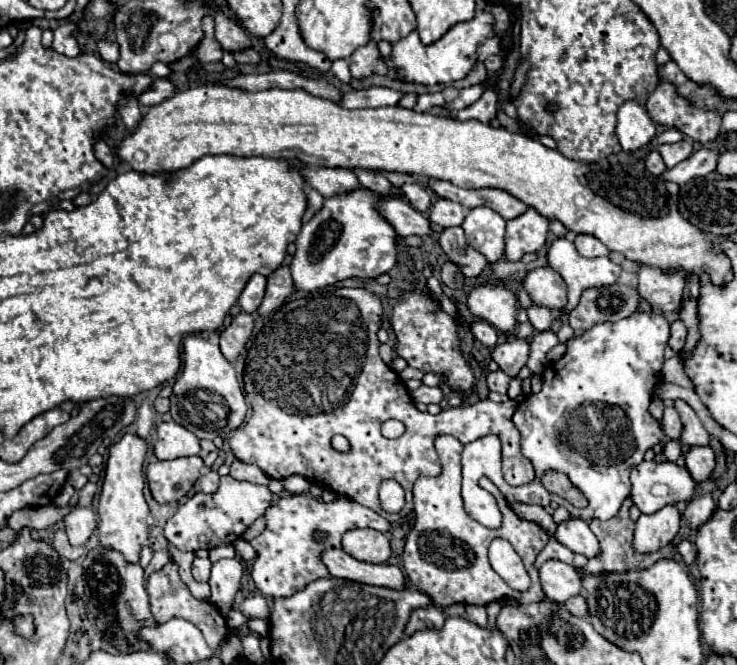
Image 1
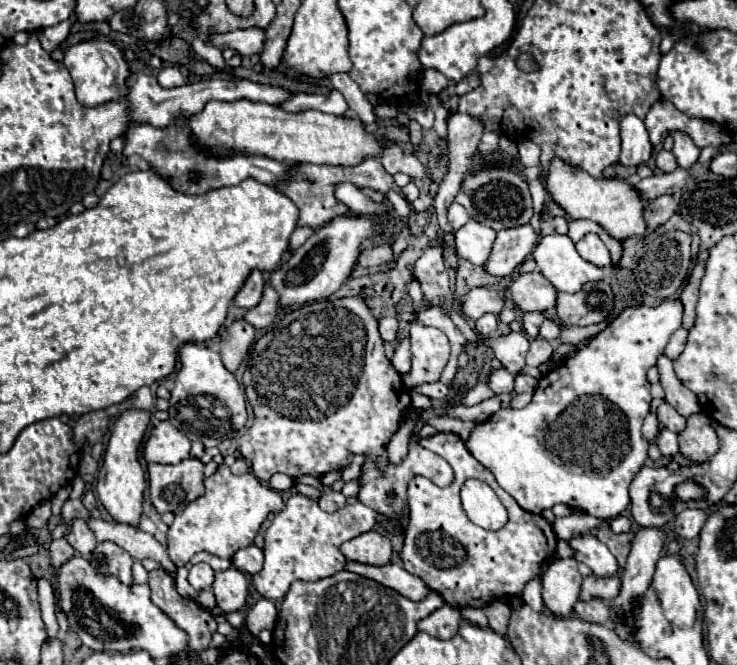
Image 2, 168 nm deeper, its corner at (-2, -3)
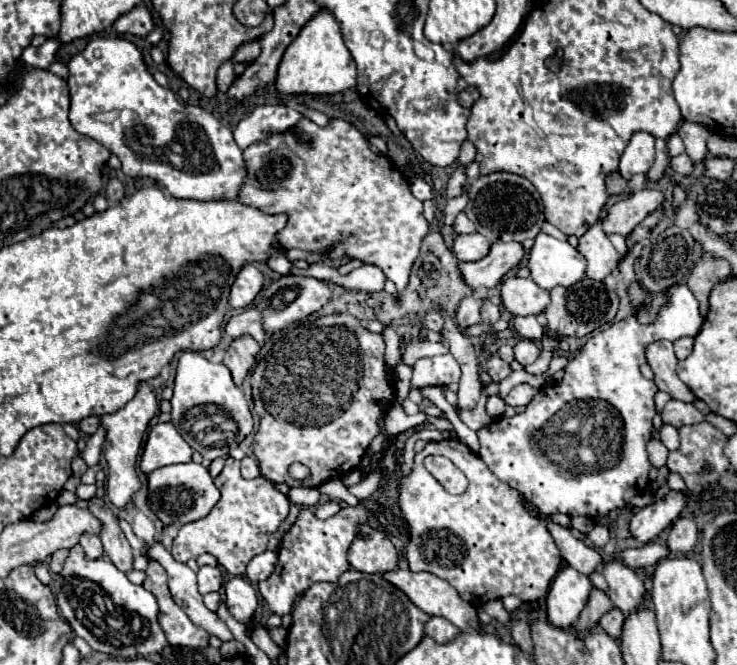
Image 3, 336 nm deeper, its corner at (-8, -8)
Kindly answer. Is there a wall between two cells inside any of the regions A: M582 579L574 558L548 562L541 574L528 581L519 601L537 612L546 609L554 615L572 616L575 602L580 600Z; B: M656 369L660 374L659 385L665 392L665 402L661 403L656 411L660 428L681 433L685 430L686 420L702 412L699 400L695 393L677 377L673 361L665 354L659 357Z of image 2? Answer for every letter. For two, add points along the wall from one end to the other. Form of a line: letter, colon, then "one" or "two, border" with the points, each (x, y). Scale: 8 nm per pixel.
A: two, border (540, 574), (541, 597), (545, 608)
B: two, border (665, 402), (668, 402), (685, 420)

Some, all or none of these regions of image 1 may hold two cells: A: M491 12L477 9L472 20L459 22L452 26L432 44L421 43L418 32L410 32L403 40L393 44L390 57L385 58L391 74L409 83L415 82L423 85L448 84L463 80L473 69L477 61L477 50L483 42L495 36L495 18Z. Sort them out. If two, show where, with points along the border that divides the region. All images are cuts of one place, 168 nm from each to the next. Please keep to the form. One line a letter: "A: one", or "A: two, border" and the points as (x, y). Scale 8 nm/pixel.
A: one

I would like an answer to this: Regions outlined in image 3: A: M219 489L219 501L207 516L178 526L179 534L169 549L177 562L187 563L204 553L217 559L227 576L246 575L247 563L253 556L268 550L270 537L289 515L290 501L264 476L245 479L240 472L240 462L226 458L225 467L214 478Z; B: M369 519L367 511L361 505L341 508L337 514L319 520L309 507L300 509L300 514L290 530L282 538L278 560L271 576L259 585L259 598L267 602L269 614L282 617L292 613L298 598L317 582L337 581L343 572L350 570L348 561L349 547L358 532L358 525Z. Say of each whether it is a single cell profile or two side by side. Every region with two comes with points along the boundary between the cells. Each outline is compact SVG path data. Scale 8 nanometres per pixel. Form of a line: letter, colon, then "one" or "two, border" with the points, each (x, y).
A: one
B: one

